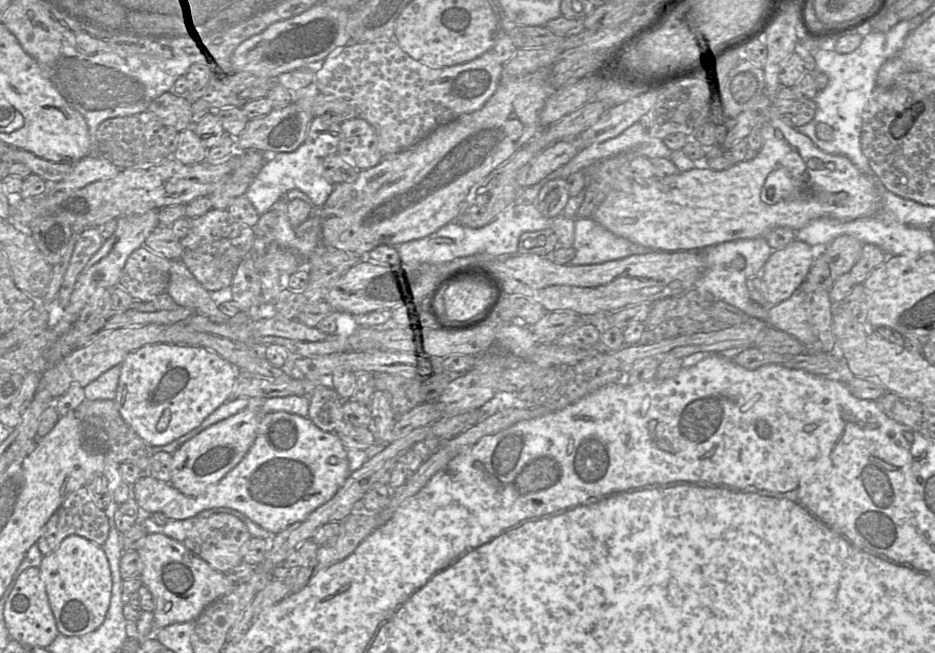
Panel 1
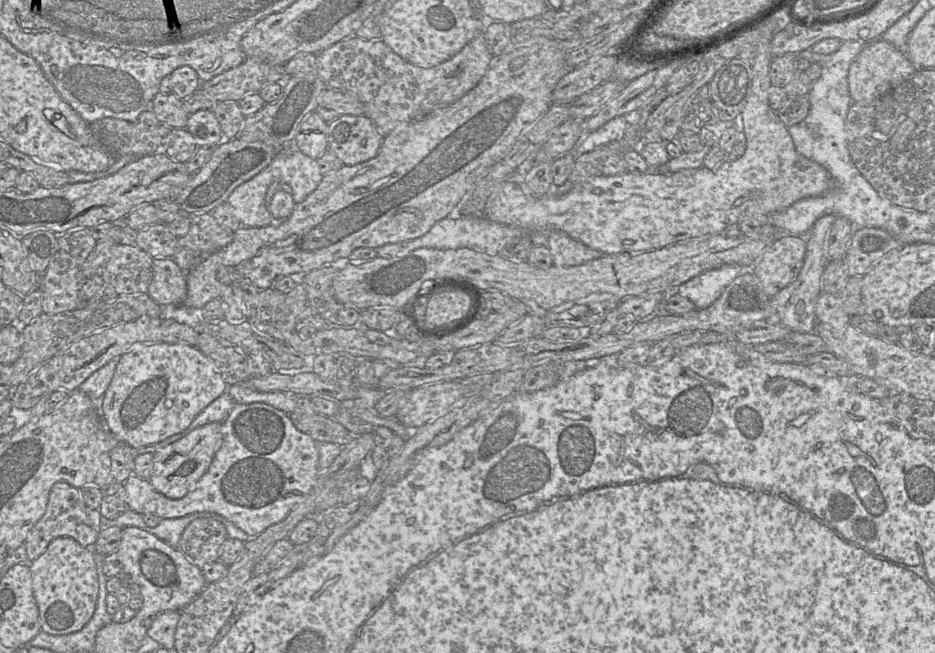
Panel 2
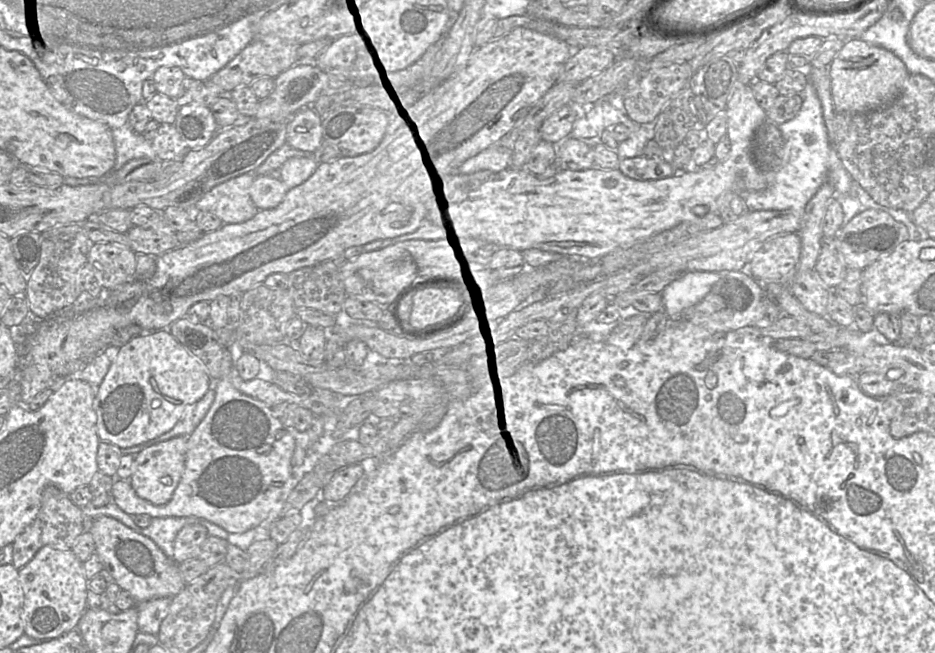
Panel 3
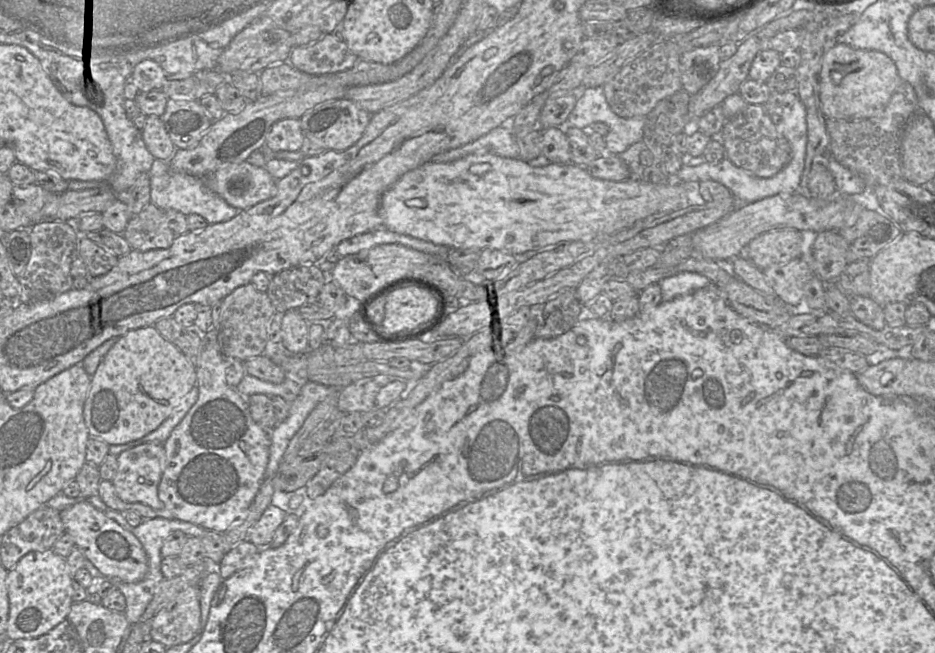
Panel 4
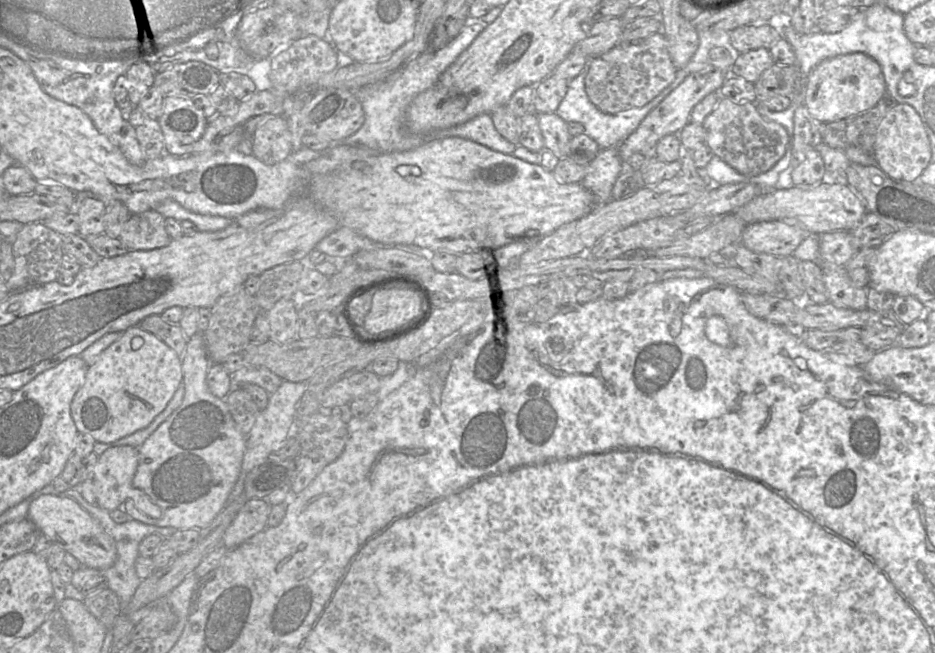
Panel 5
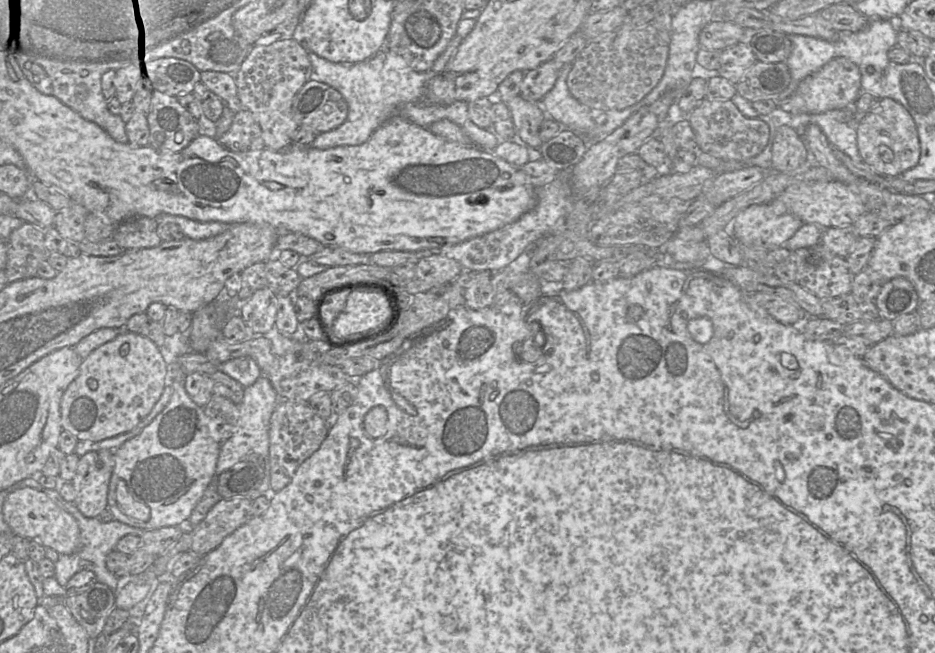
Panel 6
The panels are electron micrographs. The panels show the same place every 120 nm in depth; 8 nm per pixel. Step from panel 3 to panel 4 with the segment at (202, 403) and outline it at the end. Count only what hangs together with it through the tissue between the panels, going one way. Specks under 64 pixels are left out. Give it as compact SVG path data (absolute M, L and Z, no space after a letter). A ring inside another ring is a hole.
M195 386L182 398L180 404L174 408L171 415L163 421L157 429L138 440L121 445L110 445L109 454L117 456L125 450L129 450L144 443L163 444L169 438L174 428L182 421L191 407L195 404L197 399L198 388Z

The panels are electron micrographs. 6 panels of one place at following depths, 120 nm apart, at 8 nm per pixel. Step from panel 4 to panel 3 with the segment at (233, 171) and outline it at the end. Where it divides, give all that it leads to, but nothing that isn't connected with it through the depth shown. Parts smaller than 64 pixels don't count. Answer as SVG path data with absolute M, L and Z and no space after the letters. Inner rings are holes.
M277 170L270 175L257 176L250 187L250 197L259 210L271 209L281 203L287 191L287 186L278 178Z

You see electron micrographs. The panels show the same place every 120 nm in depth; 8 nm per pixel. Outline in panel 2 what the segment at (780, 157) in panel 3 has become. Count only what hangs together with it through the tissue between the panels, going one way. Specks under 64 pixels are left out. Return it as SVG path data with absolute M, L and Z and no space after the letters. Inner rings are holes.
M843 41L839 50L831 54L819 54L811 49L797 54L811 63L820 64L823 67L823 73L813 83L807 95L810 102L810 110L807 117L803 121L788 127L788 130L797 152L822 165L829 172L833 181L833 187L825 194L804 198L781 212L769 214L772 225L781 232L793 235L806 235L820 217L828 214L842 216L855 222L860 222L861 219L866 218L886 219L890 220L890 223L899 223L903 229L908 227L908 222L904 216L912 214L900 213L901 210L890 206L880 208L877 203L888 200L881 198L871 184L862 176L854 165L849 153L845 121L853 101L849 92L848 73L851 64L868 43L871 42Z

